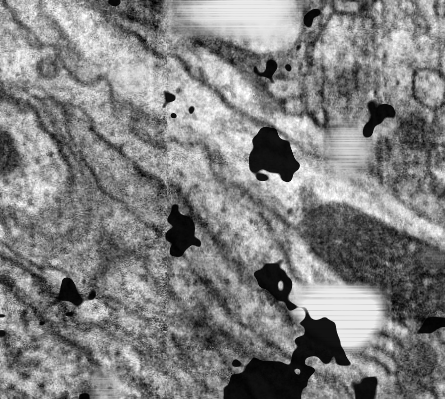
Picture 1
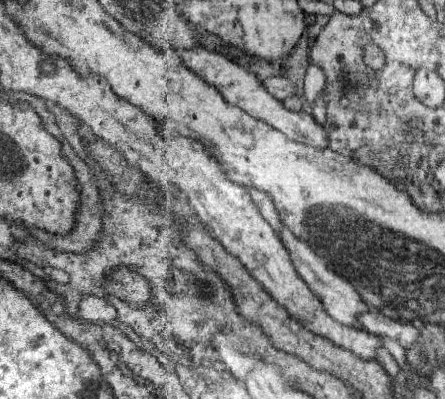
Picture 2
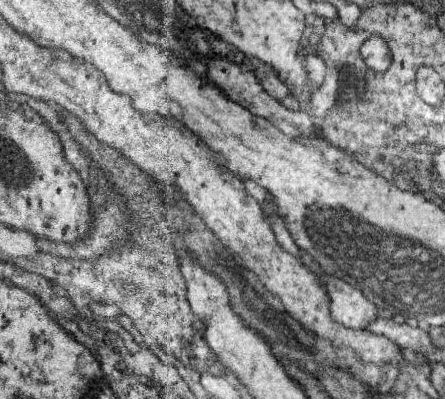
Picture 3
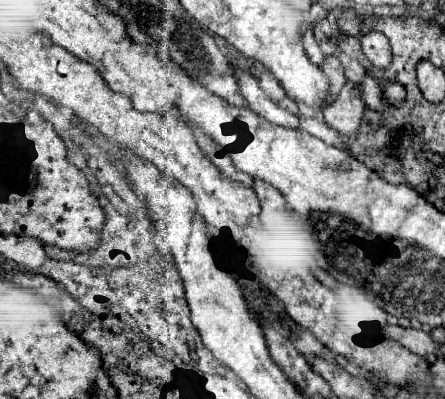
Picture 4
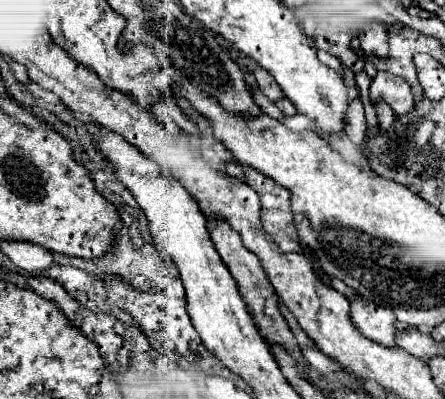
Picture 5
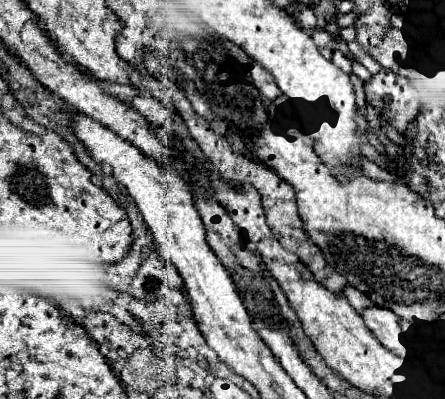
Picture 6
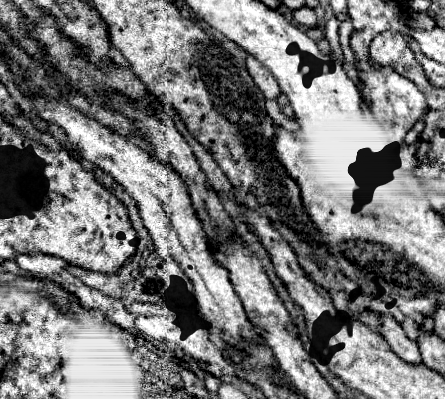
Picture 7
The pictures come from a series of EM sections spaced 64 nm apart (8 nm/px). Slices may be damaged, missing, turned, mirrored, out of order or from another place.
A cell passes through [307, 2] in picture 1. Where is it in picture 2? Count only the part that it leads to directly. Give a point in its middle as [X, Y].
[313, 7]

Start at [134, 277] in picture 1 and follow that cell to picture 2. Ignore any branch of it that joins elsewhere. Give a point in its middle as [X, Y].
[128, 286]

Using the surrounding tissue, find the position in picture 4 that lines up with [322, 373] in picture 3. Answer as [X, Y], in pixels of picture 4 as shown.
[322, 373]

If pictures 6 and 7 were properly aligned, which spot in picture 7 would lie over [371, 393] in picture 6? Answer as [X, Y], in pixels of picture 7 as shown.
[371, 393]

